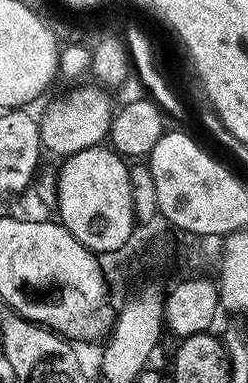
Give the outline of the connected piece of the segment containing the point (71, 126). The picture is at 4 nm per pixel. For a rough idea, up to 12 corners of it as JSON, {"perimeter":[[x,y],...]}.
{"perimeter":[[78,87],[39,114],[41,146],[59,158],[99,146],[114,106]]}

